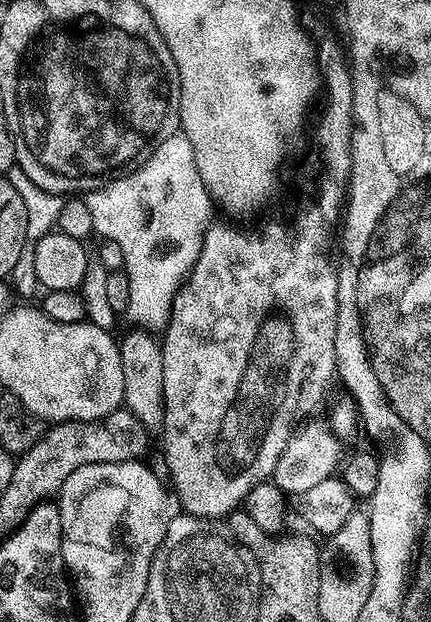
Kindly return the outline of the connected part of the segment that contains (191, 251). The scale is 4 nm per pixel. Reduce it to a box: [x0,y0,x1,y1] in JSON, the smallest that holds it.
[83,133,213,333]

